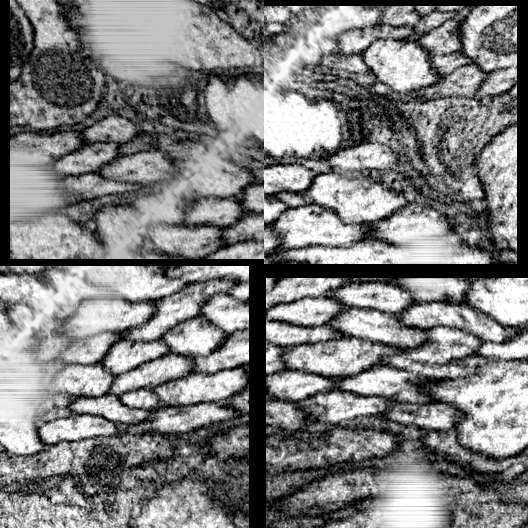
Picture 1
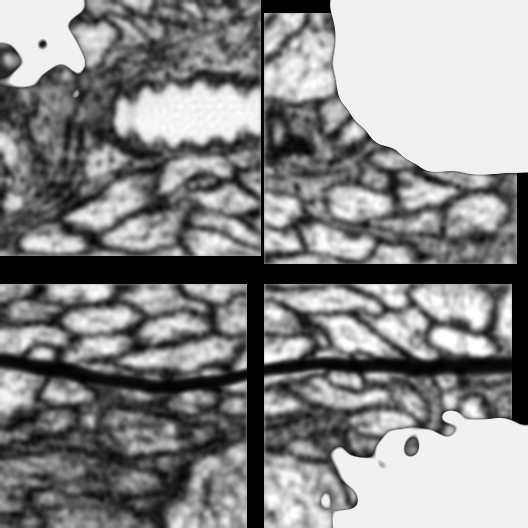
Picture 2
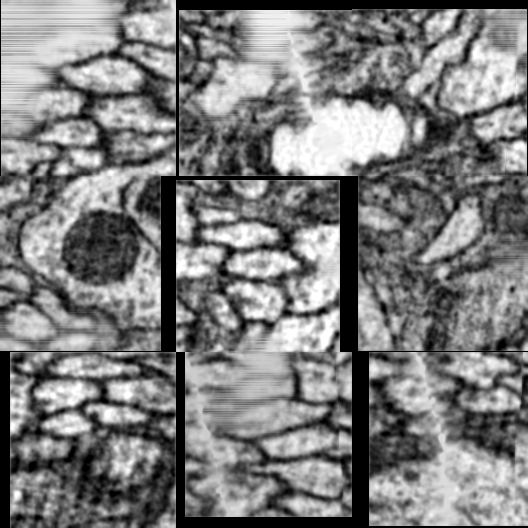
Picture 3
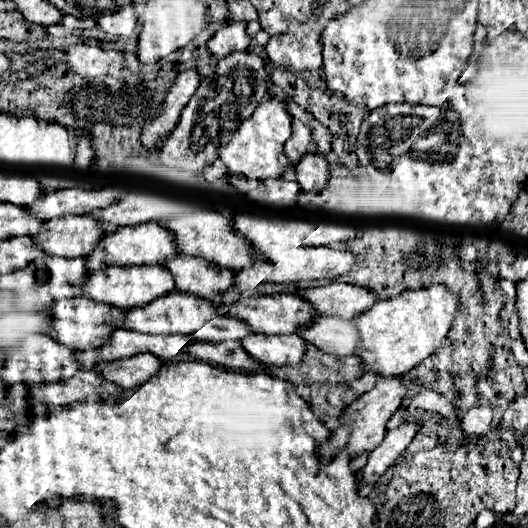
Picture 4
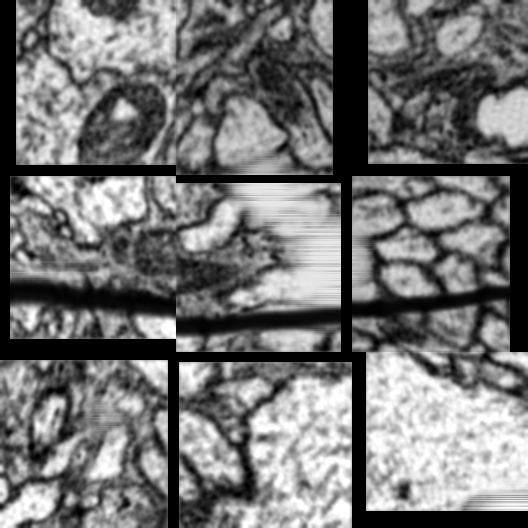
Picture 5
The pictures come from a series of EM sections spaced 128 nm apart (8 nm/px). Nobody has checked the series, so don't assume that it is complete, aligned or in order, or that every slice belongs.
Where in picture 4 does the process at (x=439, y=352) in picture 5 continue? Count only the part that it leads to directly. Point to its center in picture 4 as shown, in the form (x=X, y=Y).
(x=140, y=369)

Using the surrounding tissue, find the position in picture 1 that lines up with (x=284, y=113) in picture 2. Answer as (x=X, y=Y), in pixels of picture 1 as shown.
(x=235, y=89)

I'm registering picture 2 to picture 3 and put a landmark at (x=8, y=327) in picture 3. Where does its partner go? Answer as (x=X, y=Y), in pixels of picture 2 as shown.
(x=370, y=205)

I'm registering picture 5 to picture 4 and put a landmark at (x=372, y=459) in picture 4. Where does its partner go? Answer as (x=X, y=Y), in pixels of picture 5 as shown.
(x=157, y=474)

